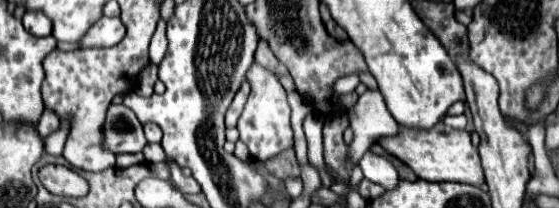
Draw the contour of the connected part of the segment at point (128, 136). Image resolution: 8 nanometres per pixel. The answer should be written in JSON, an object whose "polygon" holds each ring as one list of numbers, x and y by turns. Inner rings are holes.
{"polygon":[[111,105,103,125,103,149,119,153,139,153,147,145,143,125,125,105]]}

